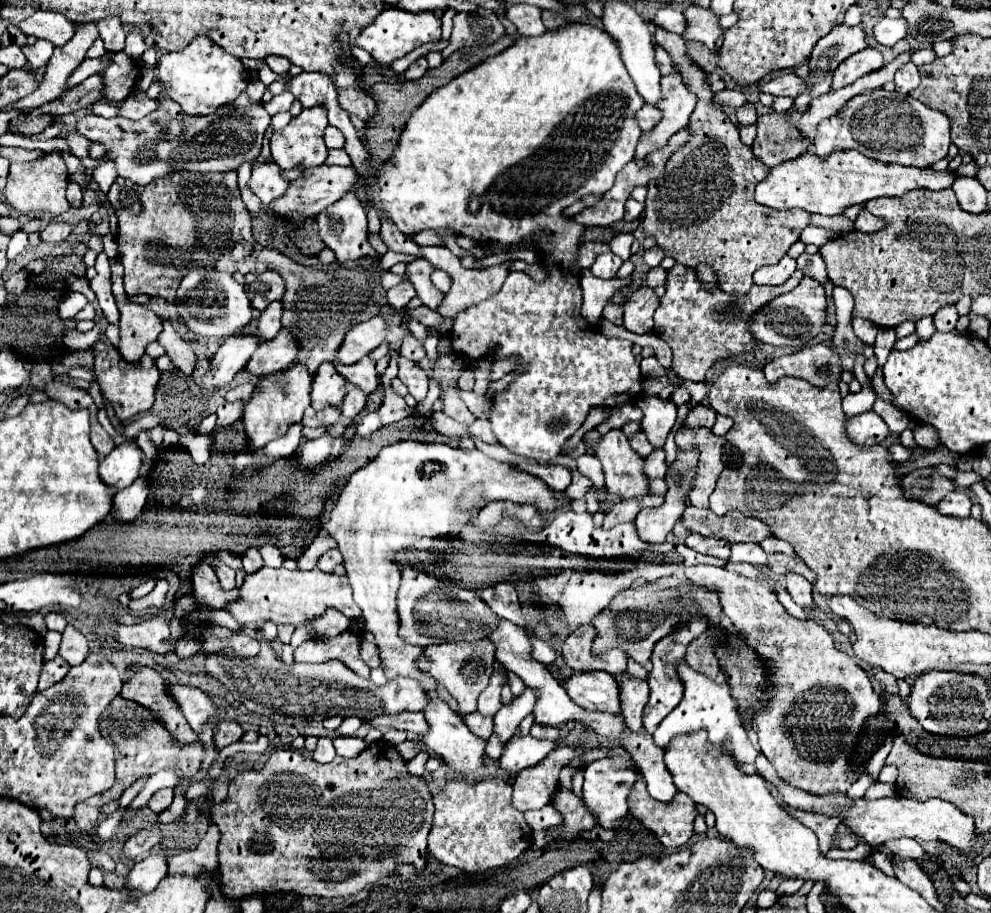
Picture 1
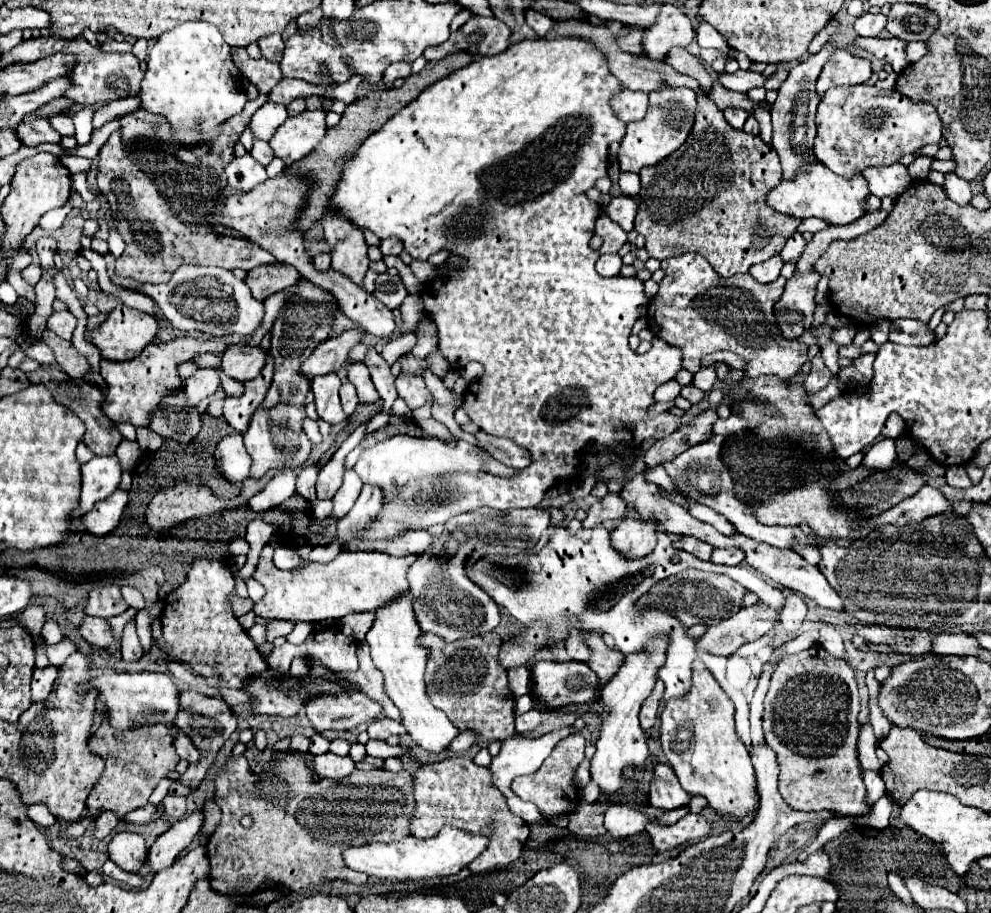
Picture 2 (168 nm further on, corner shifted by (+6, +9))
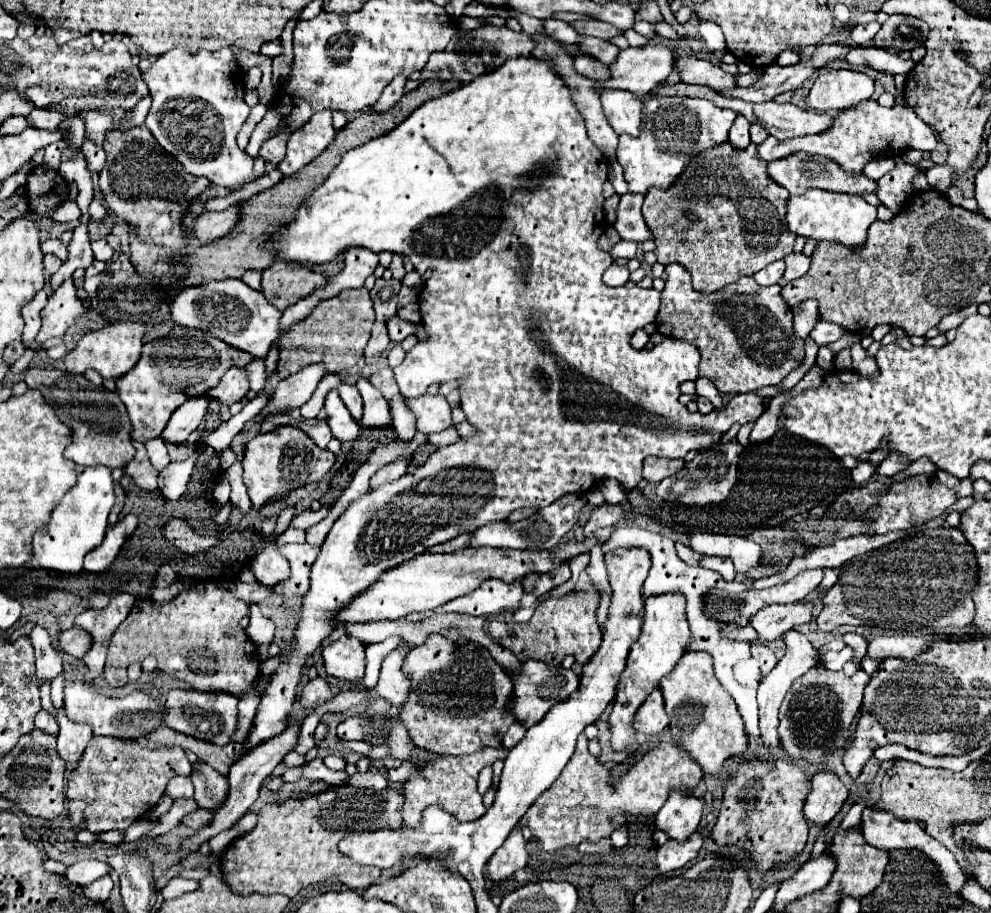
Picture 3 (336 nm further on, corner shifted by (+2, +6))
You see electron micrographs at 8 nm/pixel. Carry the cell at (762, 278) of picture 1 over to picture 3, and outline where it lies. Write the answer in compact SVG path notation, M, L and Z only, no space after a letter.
M777 260L777 262L765 266L763 270L759 270L753 278L757 280L759 286L773 286L773 284L779 284L781 282L783 272L785 272L785 262L783 260Z

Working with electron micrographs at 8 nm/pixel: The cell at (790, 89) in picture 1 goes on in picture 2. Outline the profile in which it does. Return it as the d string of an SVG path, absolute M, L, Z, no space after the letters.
M735 71L735 73L719 73L717 81L729 89L729 91L737 91L737 93L747 93L749 89L753 87L761 87L765 83L765 77L761 73L755 73L755 71Z

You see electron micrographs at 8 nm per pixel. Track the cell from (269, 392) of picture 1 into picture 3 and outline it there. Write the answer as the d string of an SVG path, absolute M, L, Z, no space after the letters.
M279 426L267 434L257 434L245 446L243 460L243 482L249 490L249 498L255 508L261 508L275 496L285 496L293 488L303 486L305 482L319 482L325 474L331 472L335 454L319 448L305 432L295 426Z

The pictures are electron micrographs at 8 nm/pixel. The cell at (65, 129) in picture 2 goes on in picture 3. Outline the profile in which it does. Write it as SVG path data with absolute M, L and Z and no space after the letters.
M35 108L33 114L27 116L27 120L39 128L39 130L61 130L63 128L63 122L65 122L65 116L57 110L49 110L49 108Z

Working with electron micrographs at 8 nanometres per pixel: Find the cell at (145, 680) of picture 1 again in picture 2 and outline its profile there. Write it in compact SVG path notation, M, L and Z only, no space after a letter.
M173 729L173 737L175 737L175 749L177 749L177 755L181 757L181 759L185 759L189 765L191 763L197 763L199 759L201 759L201 755L199 755L199 751L193 747L193 741L189 739L189 737L185 737L183 733L181 733L181 729Z

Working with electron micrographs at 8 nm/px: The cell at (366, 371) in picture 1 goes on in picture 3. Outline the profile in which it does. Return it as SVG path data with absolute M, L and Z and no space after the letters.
M359 378L355 382L357 390L363 396L363 418L359 420L365 428L377 428L377 426L389 426L391 424L391 410L389 402L383 398L383 394L369 382L369 378Z

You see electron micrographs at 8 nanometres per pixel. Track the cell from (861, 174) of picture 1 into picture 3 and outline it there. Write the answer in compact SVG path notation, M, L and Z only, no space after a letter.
M811 188L801 196L791 196L787 202L787 224L793 234L821 240L835 240L845 246L859 246L867 238L867 228L877 220L877 208L867 204L861 196L839 194L829 190Z

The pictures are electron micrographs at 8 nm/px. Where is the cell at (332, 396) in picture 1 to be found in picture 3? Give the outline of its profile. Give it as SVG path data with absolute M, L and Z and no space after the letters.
M331 390L327 394L325 410L327 410L327 424L329 424L335 438L345 442L345 440L355 440L359 436L361 426L351 418L351 414L345 408L343 400L339 398L337 390Z

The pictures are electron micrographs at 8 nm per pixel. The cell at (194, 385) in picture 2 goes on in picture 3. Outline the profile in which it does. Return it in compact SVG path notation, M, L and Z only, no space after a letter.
M207 394L189 396L173 412L173 418L169 420L165 432L161 432L161 438L163 440L169 440L169 442L185 442L189 438L189 434L193 430L197 430L197 426L205 418L207 406L209 406L209 396Z

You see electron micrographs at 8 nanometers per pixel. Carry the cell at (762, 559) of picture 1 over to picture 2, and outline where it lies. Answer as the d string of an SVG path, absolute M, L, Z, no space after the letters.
M713 549L713 555L711 555L711 563L715 565L739 565L743 561L741 557L741 549Z

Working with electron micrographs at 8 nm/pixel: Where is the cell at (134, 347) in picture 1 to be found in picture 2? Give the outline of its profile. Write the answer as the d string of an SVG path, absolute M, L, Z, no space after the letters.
M119 305L107 321L91 331L89 339L99 347L101 357L107 361L129 361L137 357L157 333L157 319L137 309Z

